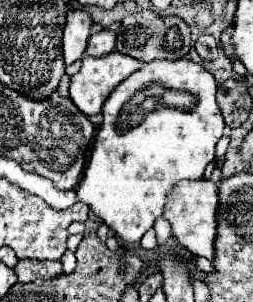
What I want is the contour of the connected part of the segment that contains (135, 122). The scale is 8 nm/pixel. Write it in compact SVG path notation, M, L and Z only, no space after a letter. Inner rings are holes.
M191 59L177 61L153 61L145 63L137 73L129 75L103 103L103 123L97 129L89 163L83 171L83 179L77 185L77 201L85 203L97 217L101 217L123 241L139 243L145 231L149 231L157 217L163 213L163 203L173 185L181 179L201 179L205 167L215 159L215 145L223 135L223 117L215 99L215 77L199 63ZM169 91L185 93L191 97L191 105L167 105Z

